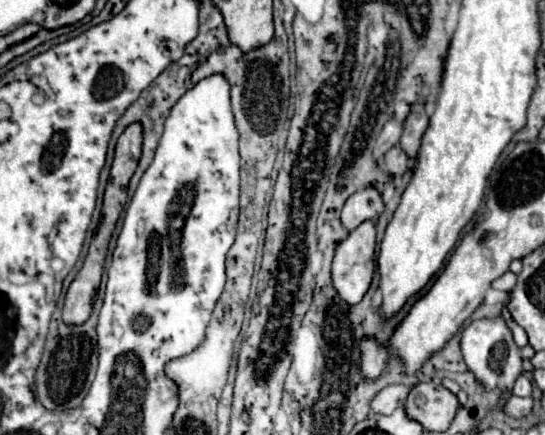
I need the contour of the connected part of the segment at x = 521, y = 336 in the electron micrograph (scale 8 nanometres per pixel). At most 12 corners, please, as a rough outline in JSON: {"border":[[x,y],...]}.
{"border":[[503,303],[501,316],[512,330],[513,339],[518,347],[528,344],[527,334],[523,328],[512,320]]}

